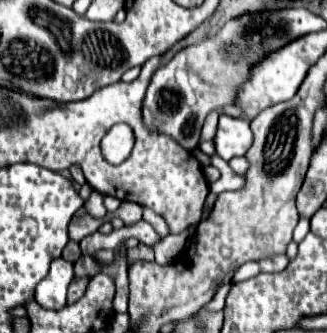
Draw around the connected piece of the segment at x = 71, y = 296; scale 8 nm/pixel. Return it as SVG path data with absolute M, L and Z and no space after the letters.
M91 277L74 278L72 280L67 293L67 305L75 303L83 296L90 279Z

